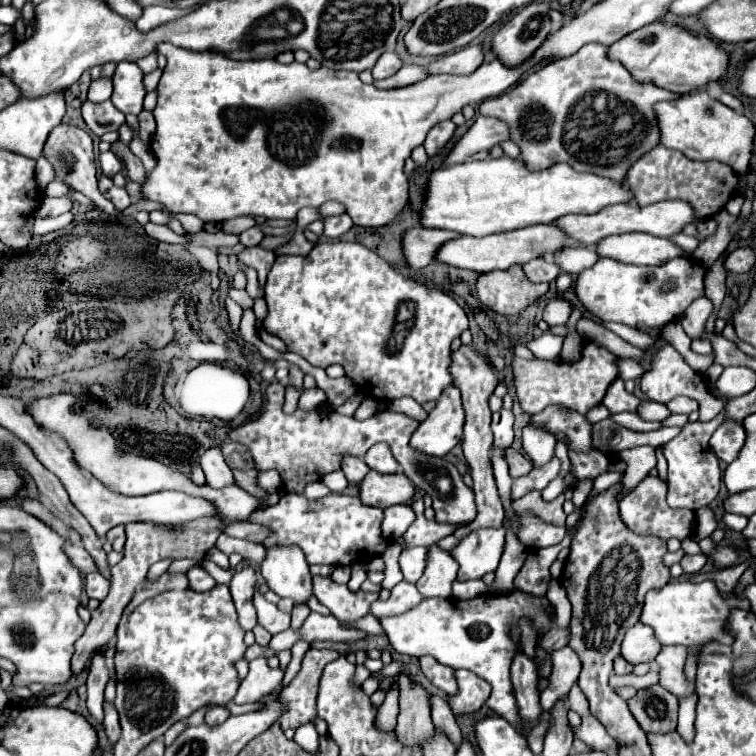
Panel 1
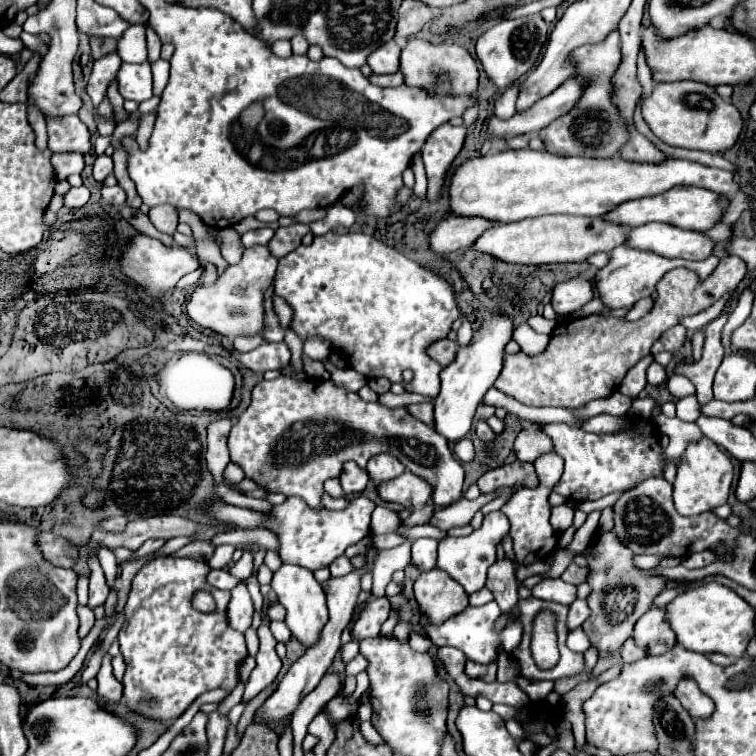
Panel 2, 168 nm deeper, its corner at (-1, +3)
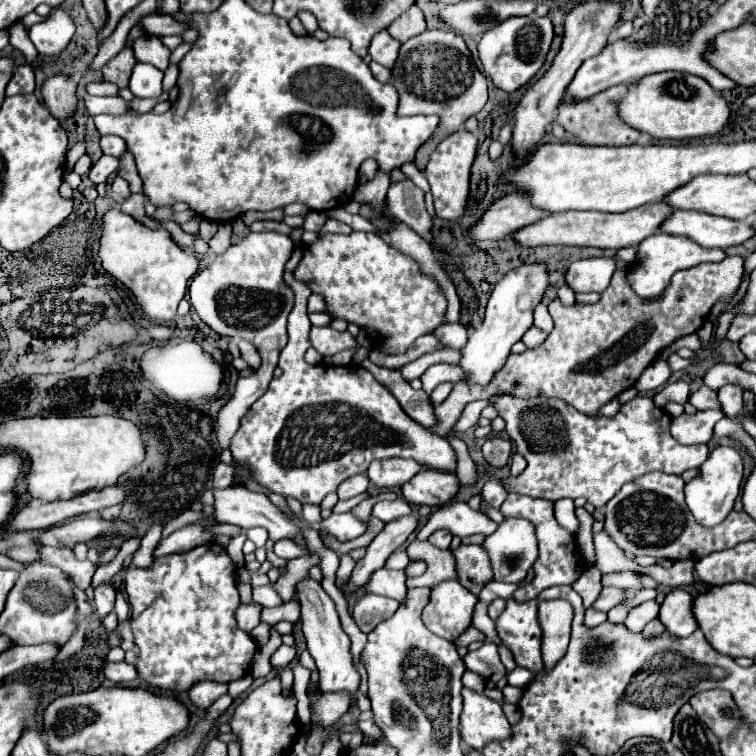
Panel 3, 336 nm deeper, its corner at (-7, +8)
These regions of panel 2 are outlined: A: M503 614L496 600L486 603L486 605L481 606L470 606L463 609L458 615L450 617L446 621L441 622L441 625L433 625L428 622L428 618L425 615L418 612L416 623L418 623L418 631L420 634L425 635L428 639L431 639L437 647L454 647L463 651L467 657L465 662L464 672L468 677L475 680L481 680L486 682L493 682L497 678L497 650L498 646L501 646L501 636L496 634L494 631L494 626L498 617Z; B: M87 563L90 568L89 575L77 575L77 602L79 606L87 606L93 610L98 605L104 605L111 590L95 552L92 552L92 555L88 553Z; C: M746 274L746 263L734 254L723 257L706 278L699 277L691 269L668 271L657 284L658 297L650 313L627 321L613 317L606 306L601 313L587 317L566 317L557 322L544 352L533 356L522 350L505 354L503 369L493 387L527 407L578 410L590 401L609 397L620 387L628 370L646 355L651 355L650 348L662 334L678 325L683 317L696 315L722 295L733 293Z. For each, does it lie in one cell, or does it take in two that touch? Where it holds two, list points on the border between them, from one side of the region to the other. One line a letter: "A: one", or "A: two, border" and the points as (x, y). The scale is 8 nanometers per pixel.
A: two, border (467, 660), (471, 659), (481, 664), (494, 662)
B: two, border (89, 575), (88, 590), (87, 605)
C: one

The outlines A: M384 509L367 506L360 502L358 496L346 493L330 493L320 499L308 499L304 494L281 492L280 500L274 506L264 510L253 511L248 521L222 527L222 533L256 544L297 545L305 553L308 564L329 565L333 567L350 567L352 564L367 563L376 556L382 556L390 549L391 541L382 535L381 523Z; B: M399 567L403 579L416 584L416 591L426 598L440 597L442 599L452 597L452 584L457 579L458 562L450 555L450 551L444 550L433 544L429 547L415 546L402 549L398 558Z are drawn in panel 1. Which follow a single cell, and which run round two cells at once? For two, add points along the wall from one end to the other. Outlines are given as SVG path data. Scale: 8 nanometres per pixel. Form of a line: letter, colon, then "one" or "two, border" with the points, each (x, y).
A: two, border (247, 521), (262, 523), (271, 531), (266, 539), (267, 543)
B: two, border (428, 547), (426, 562), (422, 574), (416, 583)

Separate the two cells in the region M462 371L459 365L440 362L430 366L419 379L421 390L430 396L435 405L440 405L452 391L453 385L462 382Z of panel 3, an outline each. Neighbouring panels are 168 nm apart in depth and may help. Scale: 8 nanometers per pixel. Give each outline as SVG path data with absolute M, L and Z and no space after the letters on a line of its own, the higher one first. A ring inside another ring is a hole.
M444 361L439 364L433 364L419 377L422 382L421 390L430 396L439 384L451 383L456 385L456 383L462 382L462 376L461 368L457 364Z
M442 383L439 384L438 387L435 388L435 391L433 391L430 395L431 401L435 405L440 405L444 399L448 397L450 394L450 391L452 391L453 384L451 383Z

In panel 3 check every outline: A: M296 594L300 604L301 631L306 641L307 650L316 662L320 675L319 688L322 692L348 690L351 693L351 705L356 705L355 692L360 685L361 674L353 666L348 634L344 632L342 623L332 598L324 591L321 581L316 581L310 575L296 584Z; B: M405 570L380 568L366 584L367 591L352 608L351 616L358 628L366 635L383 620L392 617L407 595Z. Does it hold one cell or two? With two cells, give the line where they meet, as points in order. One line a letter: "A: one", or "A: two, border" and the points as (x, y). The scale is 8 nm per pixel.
A: one
B: two, border (367, 593), (391, 597), (398, 605)

